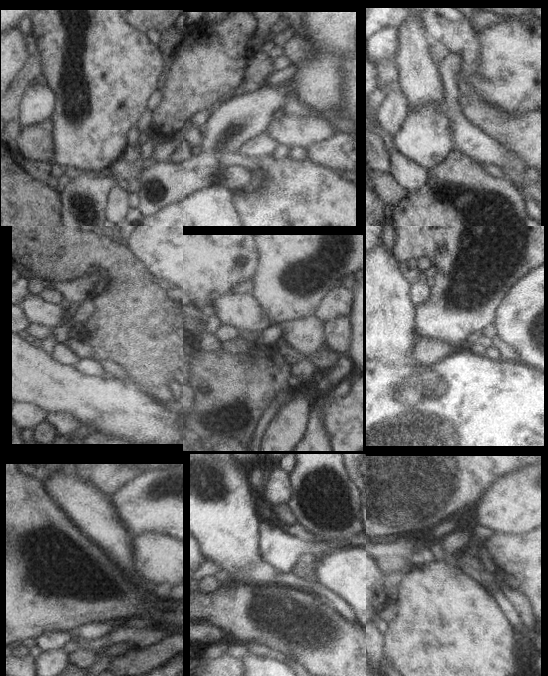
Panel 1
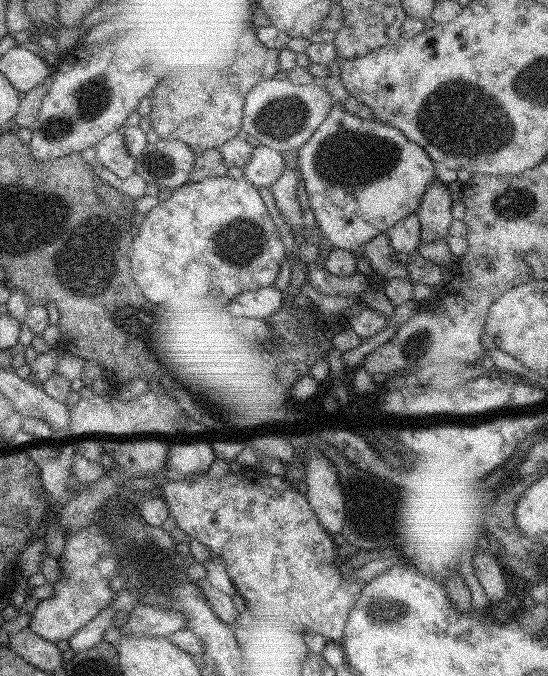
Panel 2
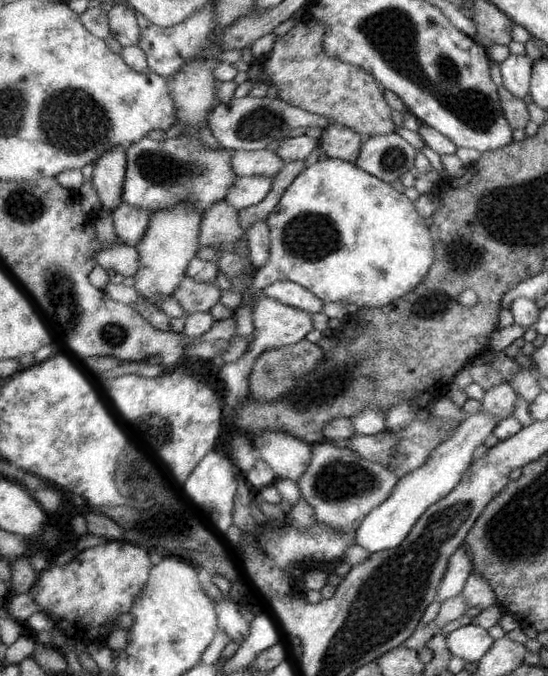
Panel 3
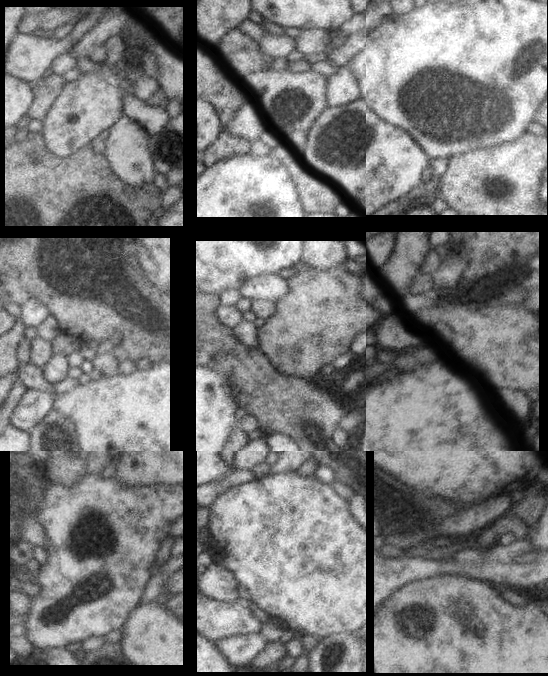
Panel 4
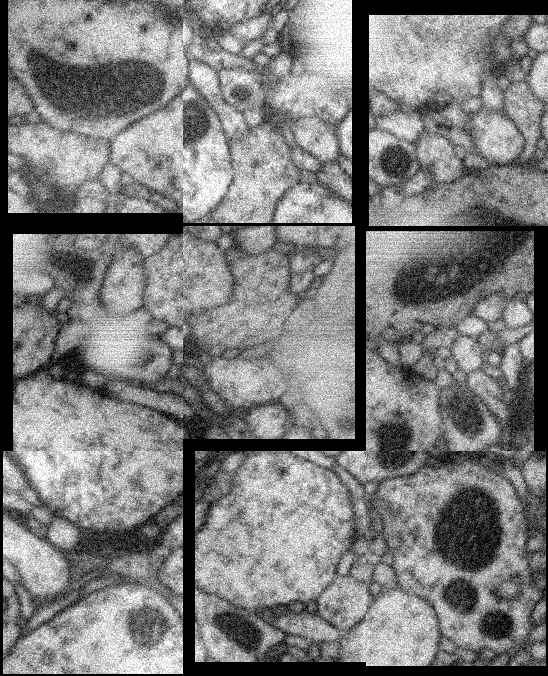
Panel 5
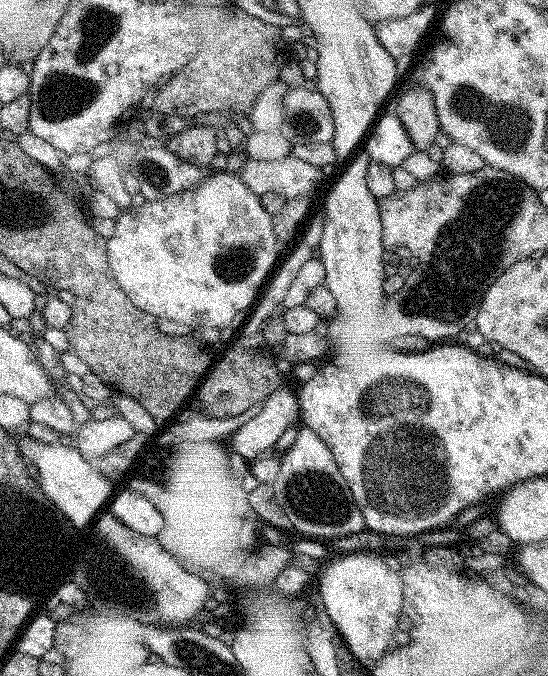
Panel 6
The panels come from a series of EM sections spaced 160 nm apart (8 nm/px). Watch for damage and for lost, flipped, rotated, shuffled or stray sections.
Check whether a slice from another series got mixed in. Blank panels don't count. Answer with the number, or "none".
none

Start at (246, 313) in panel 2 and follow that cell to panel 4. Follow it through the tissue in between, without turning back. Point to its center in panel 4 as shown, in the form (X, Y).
(270, 288)

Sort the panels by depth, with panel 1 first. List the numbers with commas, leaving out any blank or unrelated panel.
1, 6, 3, 2, 4, 5

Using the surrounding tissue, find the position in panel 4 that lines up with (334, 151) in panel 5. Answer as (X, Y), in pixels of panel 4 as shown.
(223, 137)

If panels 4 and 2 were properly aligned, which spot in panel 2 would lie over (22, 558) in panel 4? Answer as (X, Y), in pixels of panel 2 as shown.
(7, 557)

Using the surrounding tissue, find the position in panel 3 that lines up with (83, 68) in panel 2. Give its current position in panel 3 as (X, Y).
(460, 65)

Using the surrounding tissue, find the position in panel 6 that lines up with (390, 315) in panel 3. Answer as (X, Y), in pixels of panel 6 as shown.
(161, 326)

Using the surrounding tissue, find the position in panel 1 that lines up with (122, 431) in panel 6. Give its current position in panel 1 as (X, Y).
(134, 409)

